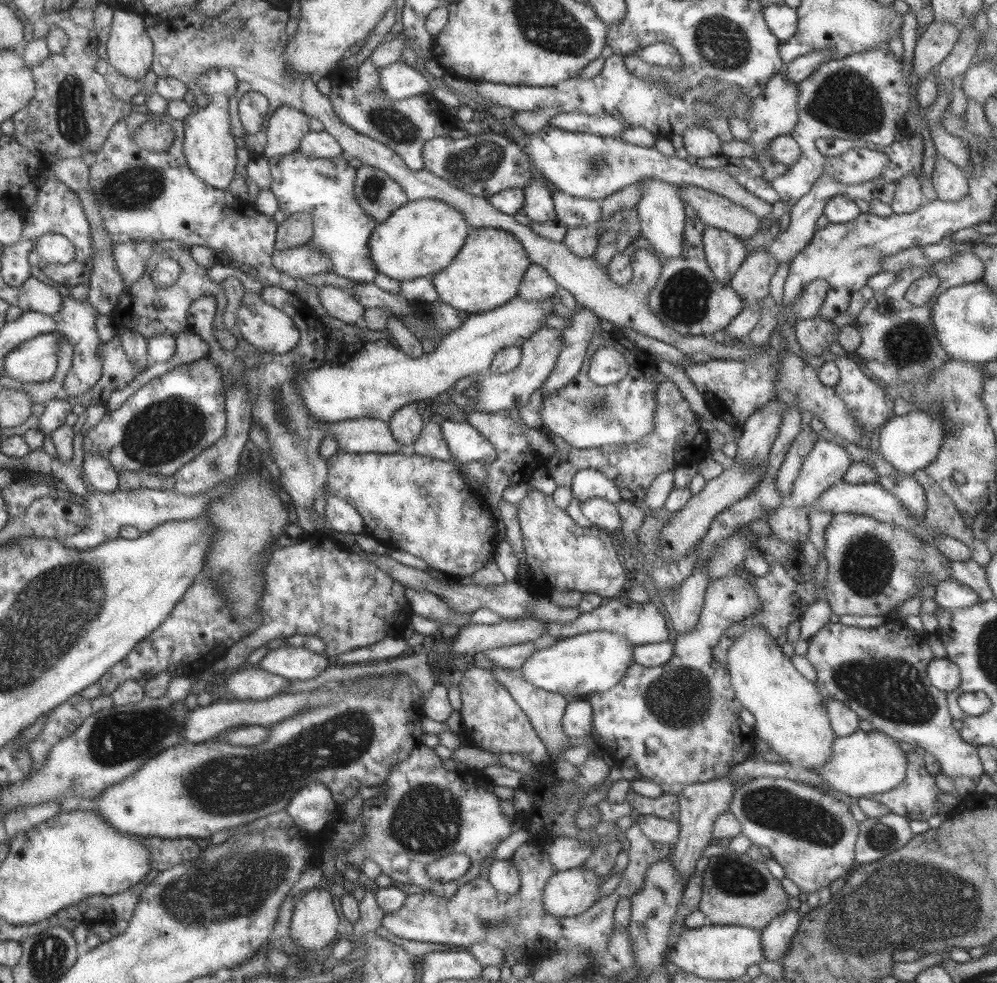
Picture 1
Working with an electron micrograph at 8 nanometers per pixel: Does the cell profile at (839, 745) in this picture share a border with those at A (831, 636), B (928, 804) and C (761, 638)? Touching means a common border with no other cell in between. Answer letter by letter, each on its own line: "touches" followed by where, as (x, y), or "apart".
A: touches (884, 733)
B: touches (898, 783)
C: touches (829, 758)

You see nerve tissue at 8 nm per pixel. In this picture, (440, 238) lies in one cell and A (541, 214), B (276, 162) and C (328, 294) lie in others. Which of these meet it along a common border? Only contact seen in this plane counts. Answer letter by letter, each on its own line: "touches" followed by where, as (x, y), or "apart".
A: apart
B: touches (368, 250)
C: apart

